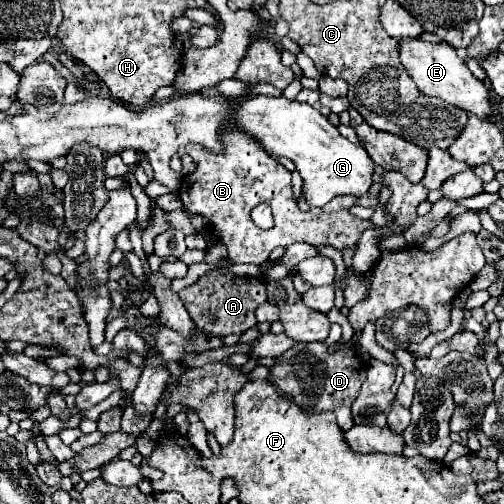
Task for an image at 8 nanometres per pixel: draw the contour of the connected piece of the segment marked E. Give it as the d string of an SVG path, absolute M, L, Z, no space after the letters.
M402 39L400 41L400 61L408 69L416 87L424 95L440 97L446 103L452 103L468 113L478 115L480 119L488 119L488 117L498 115L496 103L490 99L490 89L486 87L486 83L472 75L468 65L456 55L456 49L452 45L448 45L446 41L426 43L422 39Z

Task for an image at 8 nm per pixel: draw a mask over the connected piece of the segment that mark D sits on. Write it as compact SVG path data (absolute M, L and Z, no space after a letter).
M296 343L292 349L288 349L288 353L274 359L268 381L278 389L280 395L298 403L308 415L320 415L324 411L334 413L340 429L346 431L354 425L350 407L360 393L364 377L366 363L360 359L354 347L342 343L338 351L330 353L326 343Z

